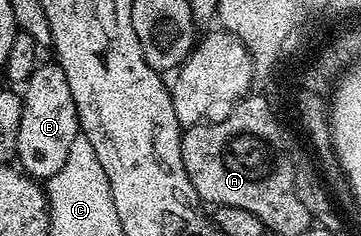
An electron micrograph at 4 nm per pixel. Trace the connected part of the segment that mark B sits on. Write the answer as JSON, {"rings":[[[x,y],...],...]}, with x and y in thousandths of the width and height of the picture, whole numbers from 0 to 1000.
{"rings":[[[91,339],[72,347],[80,352],[80,381],[58,381],[64,453],[58,542],[47,542],[47,686],[64,733],[83,737],[100,763],[127,763],[158,746],[163,716],[180,699],[202,593],[213,593],[224,559],[213,441],[202,441],[202,390],[191,390],[191,339],[169,347],[163,390],[152,373],[147,398],[114,398],[102,390],[114,356],[91,356]]]}

